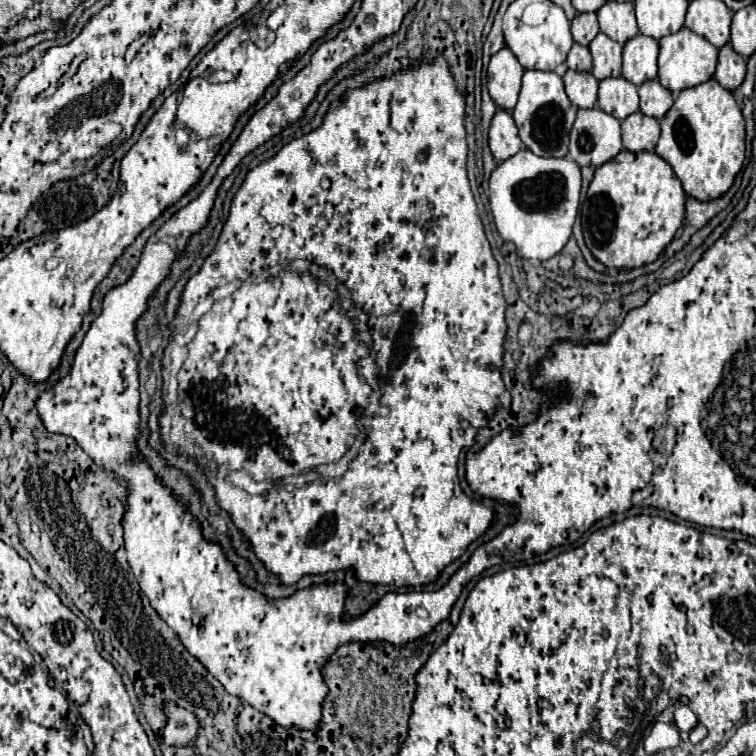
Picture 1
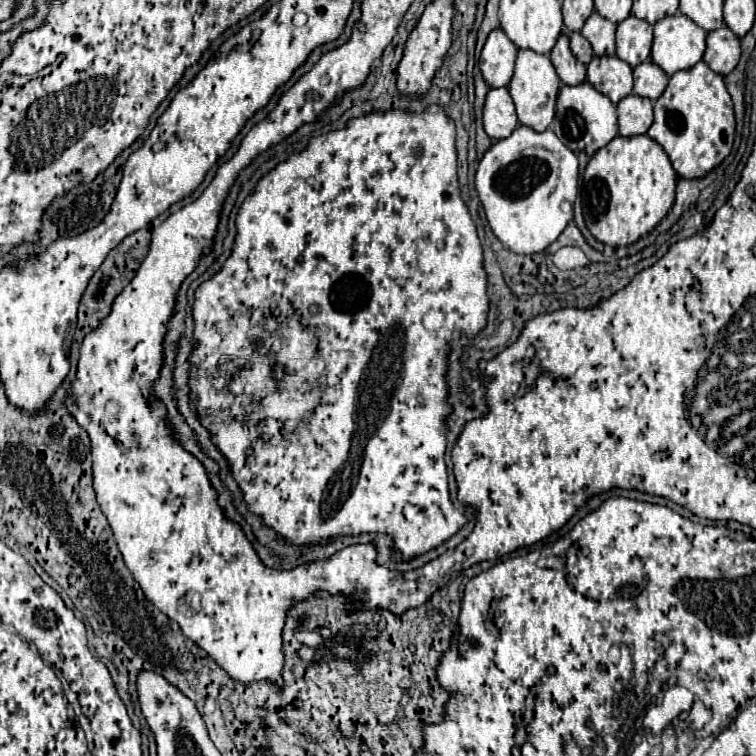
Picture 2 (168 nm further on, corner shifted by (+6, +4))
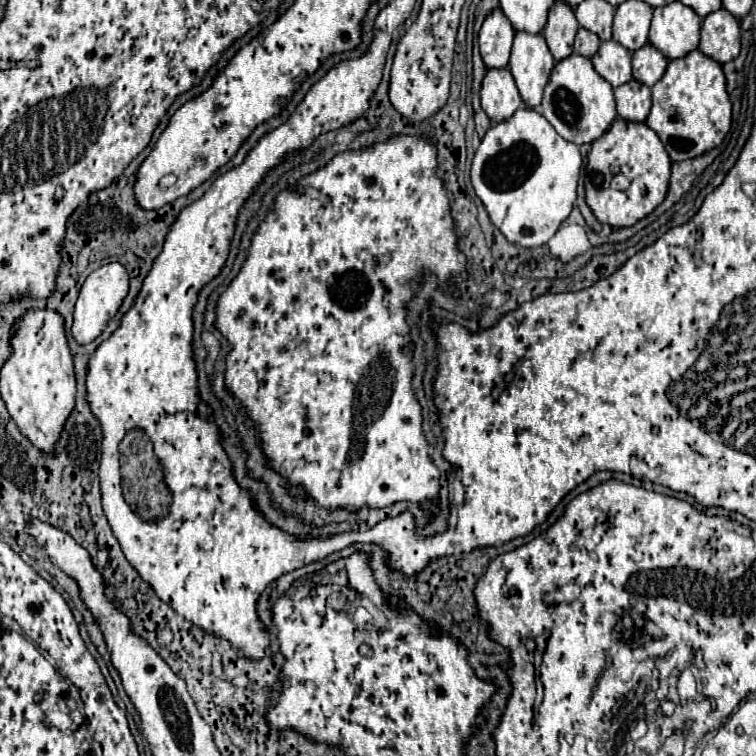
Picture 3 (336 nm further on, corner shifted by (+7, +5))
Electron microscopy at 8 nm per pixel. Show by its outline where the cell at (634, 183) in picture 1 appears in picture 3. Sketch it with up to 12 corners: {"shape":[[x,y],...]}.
{"shape":[[645,123],[593,141],[585,201],[631,227],[667,195],[671,159]]}

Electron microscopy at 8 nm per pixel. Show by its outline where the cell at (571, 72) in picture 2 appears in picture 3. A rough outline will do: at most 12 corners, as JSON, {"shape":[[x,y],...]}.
{"shape":[[563,1],[549,13],[543,37],[555,61],[573,55],[579,29]]}

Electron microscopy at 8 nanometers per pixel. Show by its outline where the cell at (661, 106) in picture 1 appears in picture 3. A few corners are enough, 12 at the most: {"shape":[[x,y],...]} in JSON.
{"shape":[[653,45],[633,53],[633,79],[653,87],[667,57]]}

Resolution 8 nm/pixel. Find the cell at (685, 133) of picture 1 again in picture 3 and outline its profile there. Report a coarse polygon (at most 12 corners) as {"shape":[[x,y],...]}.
{"shape":[[669,61],[645,123],[675,163],[731,129],[723,69]]}

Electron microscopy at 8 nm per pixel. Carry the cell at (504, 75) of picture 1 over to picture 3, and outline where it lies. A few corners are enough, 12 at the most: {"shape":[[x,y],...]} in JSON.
{"shape":[[501,9],[479,31],[487,69],[509,65],[515,31]]}

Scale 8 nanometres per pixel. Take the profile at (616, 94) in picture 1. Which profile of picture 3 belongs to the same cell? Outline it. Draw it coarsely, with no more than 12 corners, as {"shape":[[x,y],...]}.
{"shape":[[615,41],[601,43],[593,69],[619,87],[629,83],[631,57]]}

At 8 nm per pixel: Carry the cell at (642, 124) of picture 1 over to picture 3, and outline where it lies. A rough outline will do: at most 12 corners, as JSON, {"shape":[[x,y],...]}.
{"shape":[[635,79],[615,89],[617,113],[643,123],[651,89]]}

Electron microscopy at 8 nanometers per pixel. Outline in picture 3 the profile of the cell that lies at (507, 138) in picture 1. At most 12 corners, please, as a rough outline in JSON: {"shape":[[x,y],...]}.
{"shape":[[489,69],[481,107],[507,121],[521,97],[509,69]]}

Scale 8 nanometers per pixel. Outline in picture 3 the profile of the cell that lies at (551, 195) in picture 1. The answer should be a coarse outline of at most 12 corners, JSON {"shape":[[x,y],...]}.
{"shape":[[533,109],[495,123],[471,181],[509,243],[545,245],[581,153]]}

